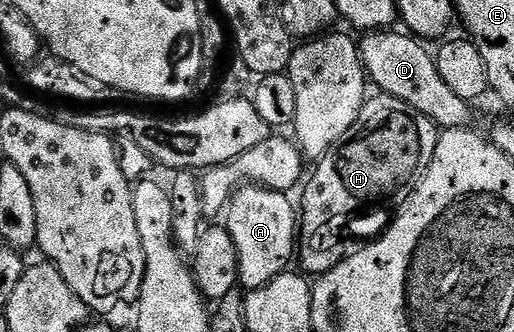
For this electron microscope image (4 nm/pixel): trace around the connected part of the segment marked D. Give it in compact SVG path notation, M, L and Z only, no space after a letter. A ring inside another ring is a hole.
M396 30L365 33L359 41L359 50L367 77L385 95L400 98L420 114L428 117L439 129L465 128L471 122L471 101L460 98L440 78L438 61L427 45L407 33Z

